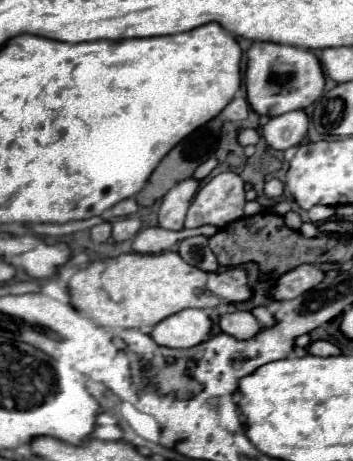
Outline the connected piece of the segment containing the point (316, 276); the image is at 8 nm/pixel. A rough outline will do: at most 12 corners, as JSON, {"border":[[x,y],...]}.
{"border":[[299,265],[271,289],[275,301],[295,299],[319,285],[325,271]]}

